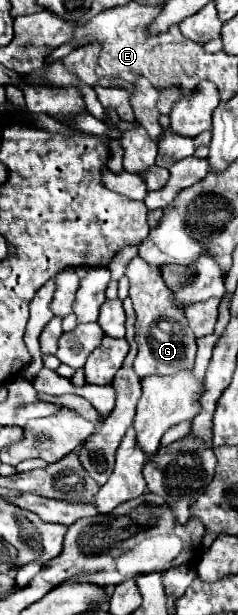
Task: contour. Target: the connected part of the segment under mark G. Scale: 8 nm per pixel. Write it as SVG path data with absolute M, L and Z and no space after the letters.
M134 256L126 266L126 276L130 280L130 298L136 310L136 342L138 356L134 358L134 372L142 378L146 376L170 376L180 370L194 368L196 340L194 332L186 324L182 308L174 308L170 300L170 290L166 288L160 270L150 266L140 256Z

